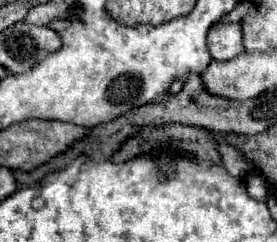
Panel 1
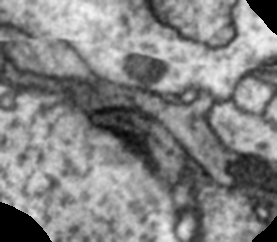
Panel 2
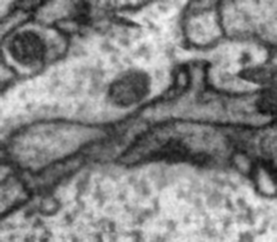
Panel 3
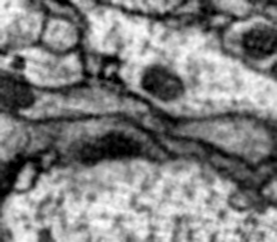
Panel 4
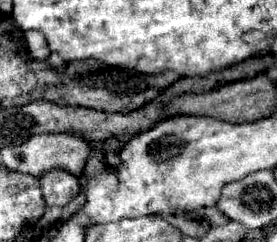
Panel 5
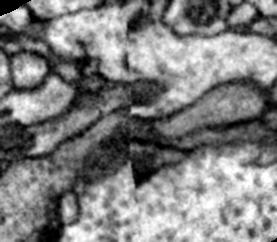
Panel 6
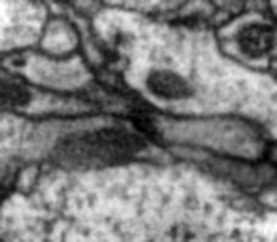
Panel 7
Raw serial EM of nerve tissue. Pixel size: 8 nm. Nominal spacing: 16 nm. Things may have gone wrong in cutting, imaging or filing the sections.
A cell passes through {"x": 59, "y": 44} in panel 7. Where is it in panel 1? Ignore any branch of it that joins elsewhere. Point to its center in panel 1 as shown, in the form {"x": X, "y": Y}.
{"x": 225, "y": 42}

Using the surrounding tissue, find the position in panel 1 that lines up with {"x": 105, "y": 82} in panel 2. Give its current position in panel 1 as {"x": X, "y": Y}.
{"x": 102, "y": 126}

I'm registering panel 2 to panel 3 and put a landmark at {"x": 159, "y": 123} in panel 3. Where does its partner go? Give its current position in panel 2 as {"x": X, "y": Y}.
{"x": 144, "y": 112}

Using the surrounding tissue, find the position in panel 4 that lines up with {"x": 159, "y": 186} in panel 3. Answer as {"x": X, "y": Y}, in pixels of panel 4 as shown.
{"x": 130, "y": 180}

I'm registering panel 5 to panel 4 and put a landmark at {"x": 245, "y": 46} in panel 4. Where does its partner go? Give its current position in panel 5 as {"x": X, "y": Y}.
{"x": 244, "y": 192}

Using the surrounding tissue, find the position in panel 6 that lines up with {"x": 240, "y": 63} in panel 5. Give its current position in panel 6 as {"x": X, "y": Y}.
{"x": 244, "y": 139}

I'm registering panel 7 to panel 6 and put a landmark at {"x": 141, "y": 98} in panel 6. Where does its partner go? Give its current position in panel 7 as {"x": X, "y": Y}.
{"x": 160, "y": 88}

